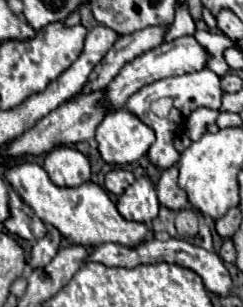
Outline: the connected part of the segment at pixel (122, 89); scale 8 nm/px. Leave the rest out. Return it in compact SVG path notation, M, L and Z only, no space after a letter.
M186 35L186 37L180 37L180 39L174 39L170 43L162 43L160 47L136 57L134 61L126 63L124 69L114 77L114 81L106 87L106 99L110 103L110 111L114 109L120 109L126 105L128 97L134 95L138 89L142 89L144 85L150 85L158 79L164 79L164 77L172 77L172 75L182 75L182 73L196 73L196 71L202 71L206 67L210 59L210 53L196 41L194 35Z

